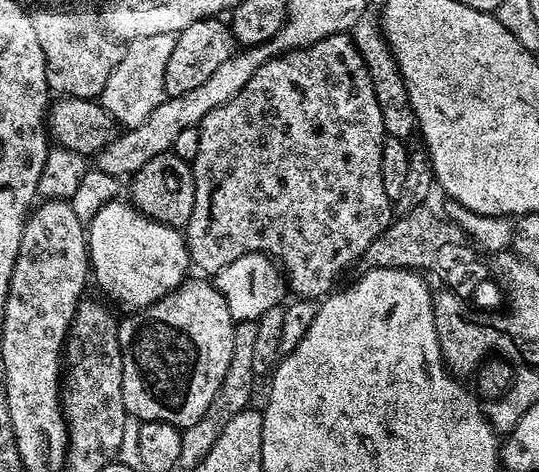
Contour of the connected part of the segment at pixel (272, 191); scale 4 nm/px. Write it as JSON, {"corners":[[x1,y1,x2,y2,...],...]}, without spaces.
{"corners":[[347,33,331,34,328,38,318,40,303,50,286,50,271,58,226,104,214,108,198,127,200,139,198,152,190,165,194,176,194,212,190,212,190,220,186,227,186,241,188,243,188,257,191,265,205,270,205,275,214,276,226,264,234,264,238,256,247,254,267,254,277,256,279,265,286,275,287,285,291,293,296,296,324,296,333,289,332,281,339,270,351,267,362,256,366,248,377,240,394,217,392,215,393,199,386,196,386,188,382,188,382,144,386,137,382,124,382,108,378,108,378,100,374,96,374,84,370,80,370,72]]}

